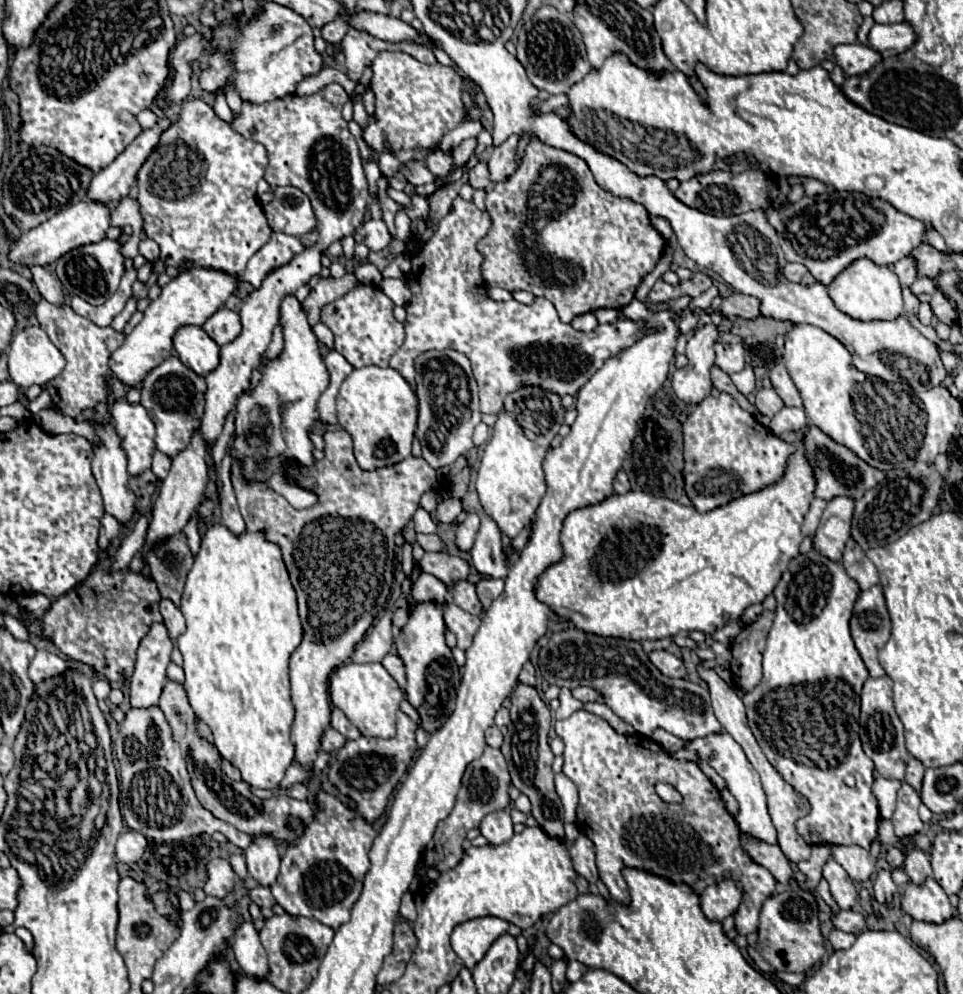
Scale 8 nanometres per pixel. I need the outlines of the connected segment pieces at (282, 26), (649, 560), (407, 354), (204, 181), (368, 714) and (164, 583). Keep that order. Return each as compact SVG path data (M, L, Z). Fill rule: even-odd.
M262 2L262 6L264 12L254 18L254 26L250 26L250 30L242 30L242 22L246 22L246 16L242 16L240 22L236 18L228 18L228 22L218 24L212 36L212 48L208 52L210 68L200 76L200 86L204 90L216 94L218 90L226 90L226 84L232 82L242 100L262 104L294 94L296 84L302 78L318 74L322 70L322 56L314 50L310 24L294 10L276 2ZM230 48L234 48L236 66L232 66L230 58L226 56Z
M804 428L798 432L798 440L796 440L796 454L790 456L788 460L788 470L784 474L782 480L778 480L774 486L768 486L760 492L736 498L734 502L726 504L726 506L718 506L710 512L696 512L692 506L682 506L674 500L668 498L656 498L652 494L646 492L628 492L624 496L610 496L606 498L602 504L596 506L588 506L588 508L580 508L568 514L568 518L564 520L564 528L562 528L562 548L566 558L560 564L550 566L536 584L536 596L540 602L550 604L550 608L554 610L556 616L560 616L562 620L572 622L574 626L578 626L580 630L590 630L592 634L602 634L602 636L614 636L614 638L626 638L626 640L658 640L658 638L668 638L674 636L678 632L686 632L686 630L700 630L706 634L716 632L718 628L726 626L732 620L738 620L742 616L742 612L752 606L762 602L768 594L772 594L772 590L776 588L780 576L784 574L784 570L788 568L788 562L798 556L798 546L804 540L800 526L804 520L804 514L808 512L810 502L814 500L814 470L810 470L810 462L806 462L806 456L802 454L802 438L804 438Z
M456 196L452 200L450 212L438 222L430 240L424 242L420 250L410 258L412 270L406 282L412 292L412 300L406 306L406 320L404 320L406 340L398 348L398 352L392 356L390 368L400 372L414 392L416 392L414 360L426 350L450 348L450 350L462 352L470 360L472 374L478 382L480 410L484 414L498 414L504 408L504 396L510 392L516 392L520 386L538 386L558 396L566 396L566 394L576 396L576 392L590 380L590 376L596 370L600 370L602 364L610 358L610 352L612 356L616 356L628 346L632 346L636 340L656 332L656 328L646 328L644 320L636 320L636 322L628 320L622 314L622 310L618 310L618 320L614 320L614 324L600 324L592 332L580 332L580 330L574 330L570 324L560 322L554 304L546 302L546 298L536 298L532 306L524 306L520 302L492 300L480 272L484 256L476 248L478 242L488 234L490 226L492 226L492 220L488 210L478 210L472 200L464 200Z
M184 102L178 120L166 130L166 134L162 134L158 150L150 154L138 172L138 204L144 232L160 246L160 260L164 266L184 270L190 260L192 266L212 268L240 278L246 262L270 240L272 234L256 198L256 184L264 176L266 166L268 152L260 142L240 136L228 122L220 120L206 102Z
M378 662L372 664L342 664L330 674L330 698L348 716L348 720L360 730L362 736L392 738L396 734L396 712L404 700L404 692L396 680Z
M178 534L160 544L158 548L154 548L146 558L146 564L152 580L158 586L160 596L180 606L184 580L192 566L192 554L184 534Z

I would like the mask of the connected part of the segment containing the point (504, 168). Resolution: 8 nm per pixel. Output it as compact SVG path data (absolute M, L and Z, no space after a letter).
M512 134L508 140L504 140L500 146L496 146L496 150L488 162L492 182L502 182L502 180L510 178L510 174L516 172L516 168L518 168L518 164L516 164L518 140L520 140L520 136Z

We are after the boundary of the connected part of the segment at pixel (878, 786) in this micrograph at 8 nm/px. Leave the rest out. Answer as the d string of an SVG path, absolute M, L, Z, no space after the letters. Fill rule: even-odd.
M878 776L872 784L872 792L878 800L878 808L880 808L880 814L882 818L892 818L892 812L896 808L896 794L900 790L902 782L900 780L888 780L888 778L882 778Z

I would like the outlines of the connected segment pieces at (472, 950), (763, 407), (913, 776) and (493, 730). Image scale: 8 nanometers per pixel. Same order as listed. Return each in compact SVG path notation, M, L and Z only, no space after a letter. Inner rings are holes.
M496 916L474 918L464 924L458 924L452 932L452 948L462 958L466 968L474 968L492 942L508 930L508 922Z
M762 388L762 390L758 390L756 392L756 402L754 402L754 406L762 412L762 414L766 414L766 416L774 416L778 410L782 410L782 400L780 400L780 396L772 390L772 388Z
M910 758L910 760L908 760L908 768L906 768L906 778L904 778L904 782L910 784L910 786L920 794L922 778L924 778L924 766L922 766L922 762Z
M490 726L486 730L486 744L492 748L500 748L502 746L502 732L498 730L498 726Z

